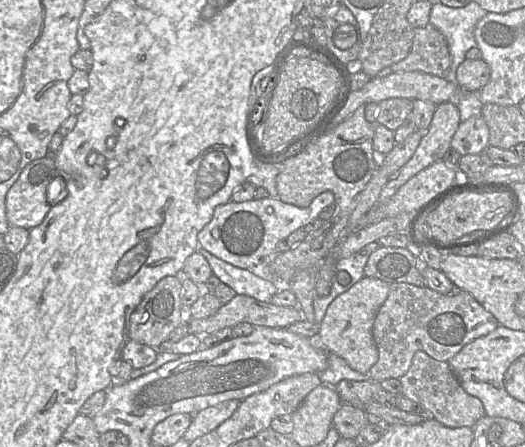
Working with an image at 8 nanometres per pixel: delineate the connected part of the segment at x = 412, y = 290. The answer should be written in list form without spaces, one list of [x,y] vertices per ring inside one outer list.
[[[392,283],[387,299],[380,307],[372,328],[373,339],[378,349],[378,360],[368,371],[374,382],[390,378],[401,378],[409,370],[416,351],[424,351],[433,359],[448,362],[465,345],[483,337],[497,327],[497,319],[467,291],[454,287],[450,294],[440,294],[427,287],[417,287],[408,283]]]

